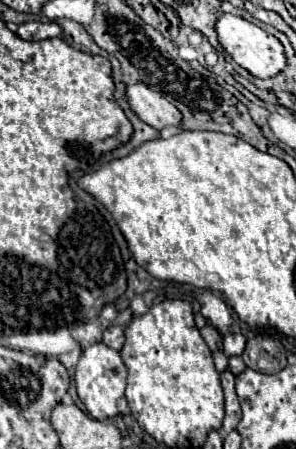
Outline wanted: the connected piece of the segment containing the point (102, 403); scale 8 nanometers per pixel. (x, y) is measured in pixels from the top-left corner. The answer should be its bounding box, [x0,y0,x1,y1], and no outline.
[75,343,129,421]

